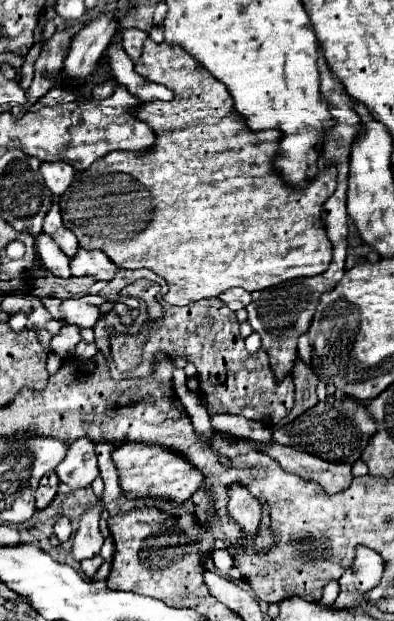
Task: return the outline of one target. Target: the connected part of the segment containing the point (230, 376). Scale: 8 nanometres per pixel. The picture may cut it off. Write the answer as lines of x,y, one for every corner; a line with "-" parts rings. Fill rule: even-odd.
206,298
206,300
196,300
186,306
170,306
164,300
160,300
164,314
160,320
156,320
148,332
148,342
146,348
164,348
164,354
170,358
186,358
198,368
198,382
200,382
200,392
206,400
208,414
240,414
250,420
262,420
268,426
278,424
294,404
294,382
290,376
286,376
282,382
274,380
274,374
268,364
268,354
266,350
258,350
256,354
250,354
244,348
244,340
238,332
238,320
236,314
226,308
218,298

